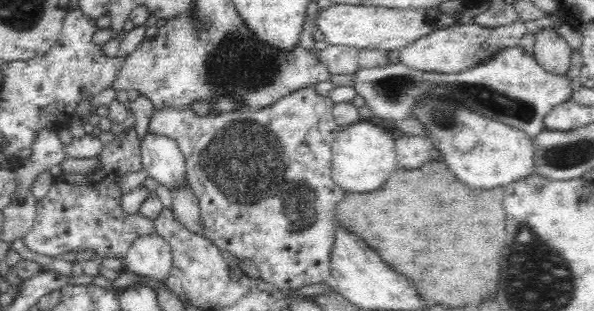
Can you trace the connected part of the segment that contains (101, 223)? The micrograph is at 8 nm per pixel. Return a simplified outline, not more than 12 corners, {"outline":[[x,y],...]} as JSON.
{"outline":[[128,128],[88,173],[62,173],[23,241],[48,257],[124,260],[151,218],[122,209],[142,168]]}

